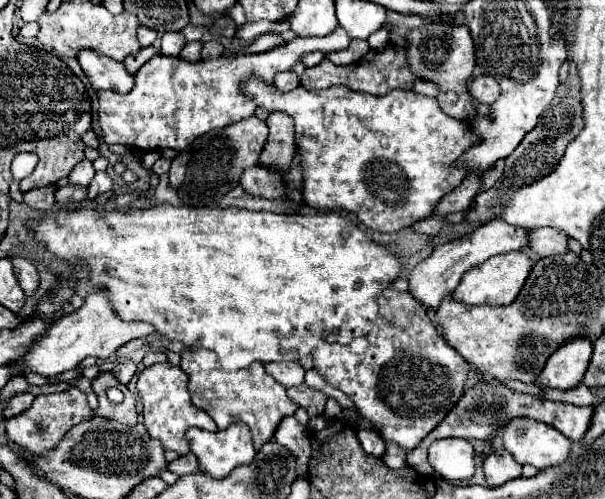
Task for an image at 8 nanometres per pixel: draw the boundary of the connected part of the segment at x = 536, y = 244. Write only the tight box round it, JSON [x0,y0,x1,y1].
[531,228,569,256]

